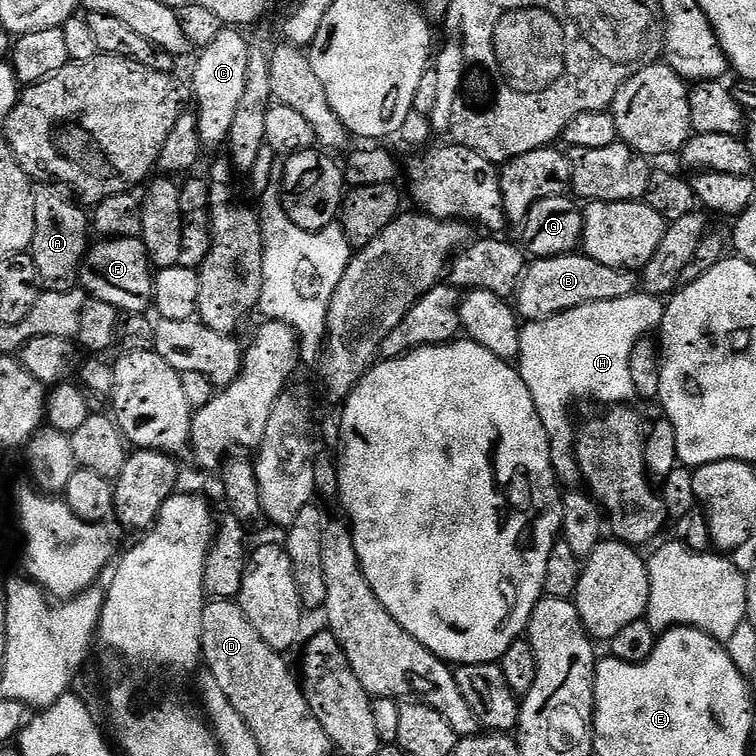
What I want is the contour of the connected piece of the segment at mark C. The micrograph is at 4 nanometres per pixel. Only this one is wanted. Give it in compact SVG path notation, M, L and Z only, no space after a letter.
M225 26L210 42L210 46L199 49L196 65L192 68L192 92L196 95L194 111L198 118L198 134L200 143L205 149L227 145L230 125L234 122L234 113L238 111L238 102L242 99L242 90L246 90L246 62L250 62L248 36L239 27Z

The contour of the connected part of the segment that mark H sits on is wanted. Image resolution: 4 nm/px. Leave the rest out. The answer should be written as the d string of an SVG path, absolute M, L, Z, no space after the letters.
M637 290L626 298L574 306L574 310L559 312L545 320L529 320L521 327L518 371L522 382L526 382L526 390L530 390L530 398L534 398L538 418L542 418L542 426L550 442L550 458L556 479L561 485L576 486L582 480L576 457L577 429L574 424L572 428L572 407L579 400L597 400L604 404L600 406L624 406L631 401L628 399L636 396L634 378L630 378L630 350L634 350L637 342L651 333L648 332L651 328L652 331L659 329L664 317L664 306L665 301L661 297Z

